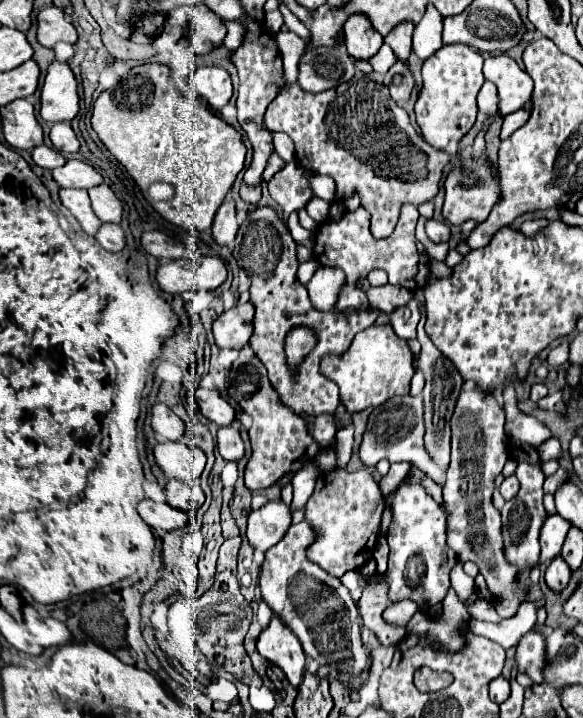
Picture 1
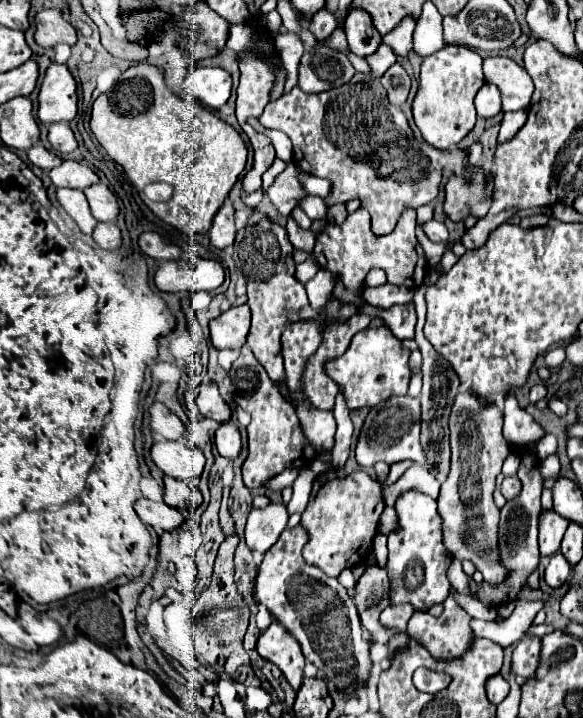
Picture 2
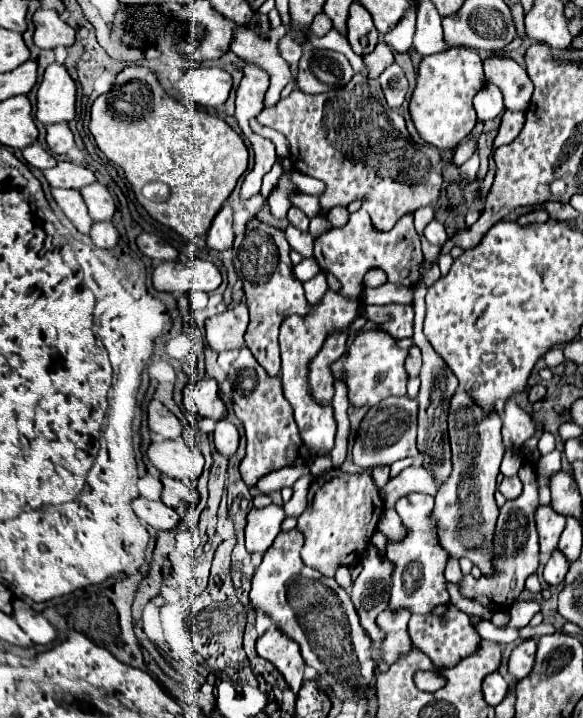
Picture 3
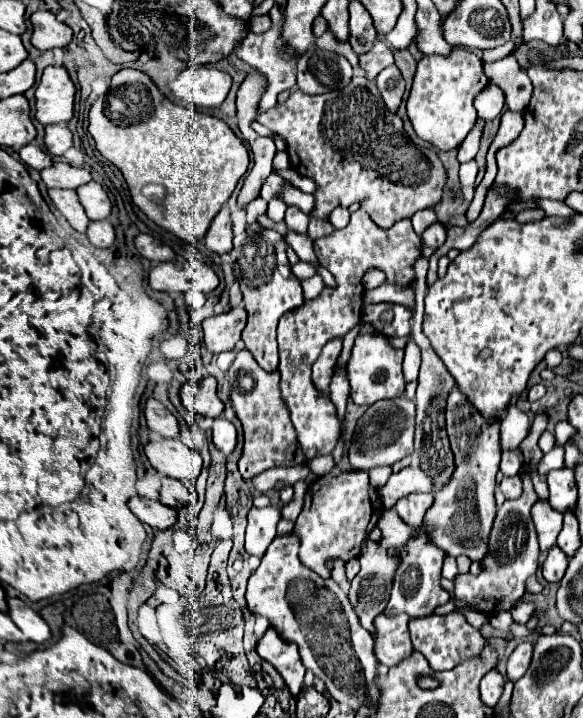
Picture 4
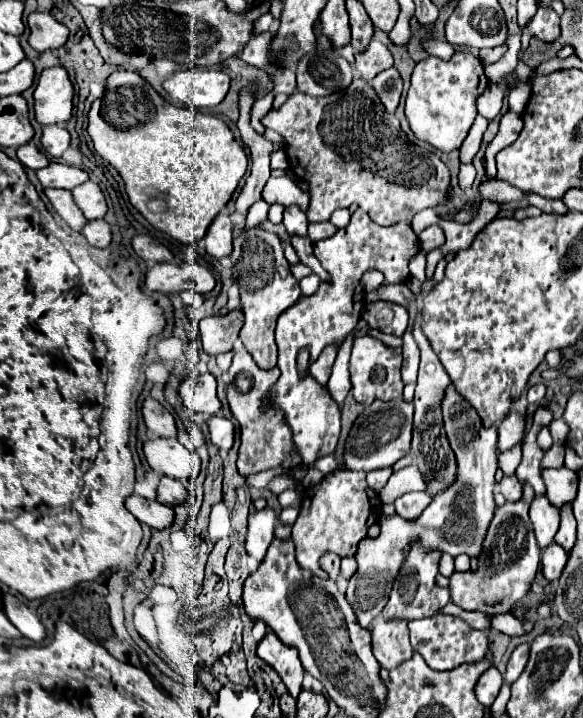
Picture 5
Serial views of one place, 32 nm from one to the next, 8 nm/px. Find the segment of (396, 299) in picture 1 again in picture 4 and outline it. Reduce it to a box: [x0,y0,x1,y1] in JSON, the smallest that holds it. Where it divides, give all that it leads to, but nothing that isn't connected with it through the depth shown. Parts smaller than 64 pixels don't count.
[364,284,414,310]

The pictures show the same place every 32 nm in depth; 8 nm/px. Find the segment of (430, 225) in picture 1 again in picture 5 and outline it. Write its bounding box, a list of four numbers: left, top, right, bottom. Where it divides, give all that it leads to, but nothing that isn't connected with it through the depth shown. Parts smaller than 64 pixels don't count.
[418,226,444,252]

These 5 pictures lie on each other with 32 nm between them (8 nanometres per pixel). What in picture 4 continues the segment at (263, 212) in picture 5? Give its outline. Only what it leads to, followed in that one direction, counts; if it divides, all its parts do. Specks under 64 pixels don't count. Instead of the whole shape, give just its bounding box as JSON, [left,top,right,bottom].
[248,198,268,224]

